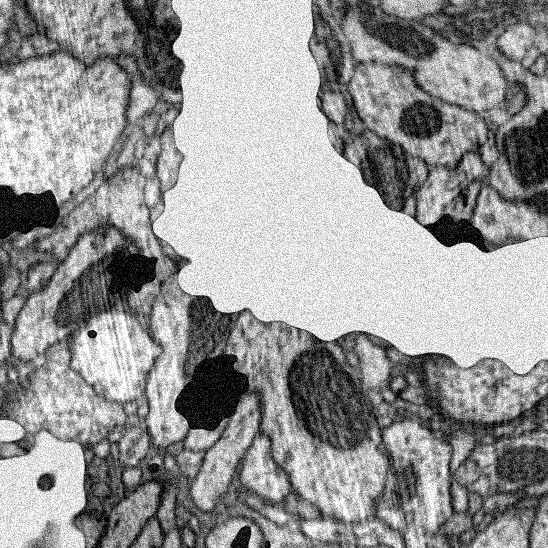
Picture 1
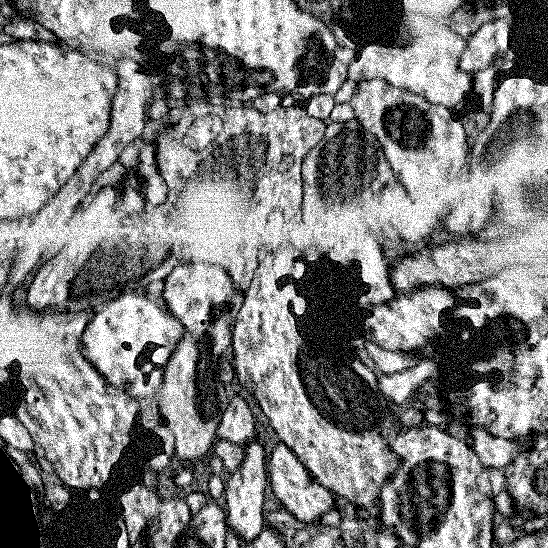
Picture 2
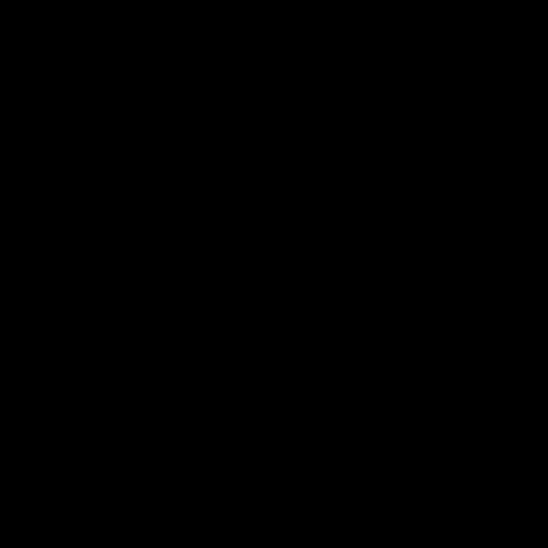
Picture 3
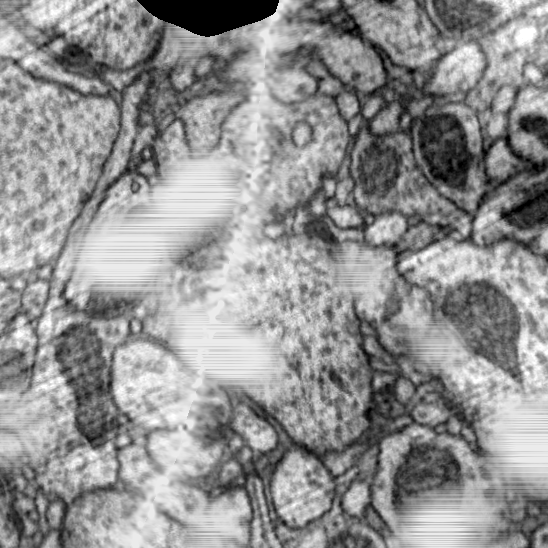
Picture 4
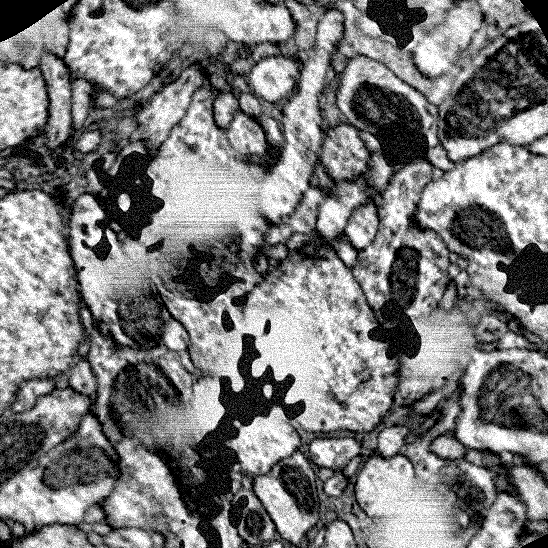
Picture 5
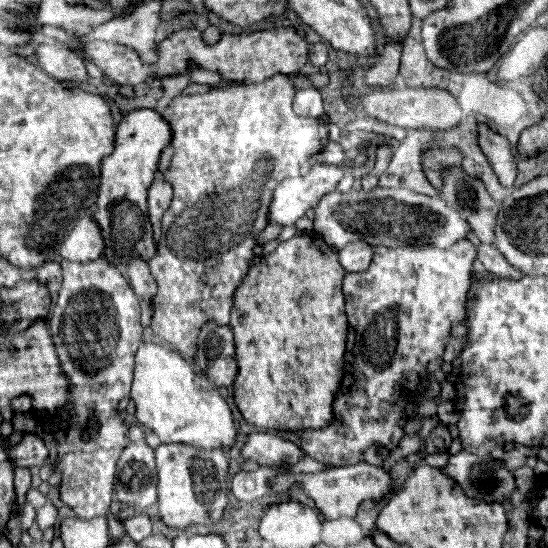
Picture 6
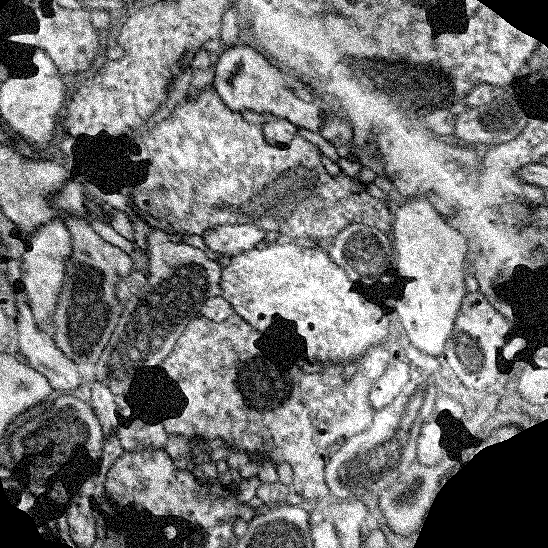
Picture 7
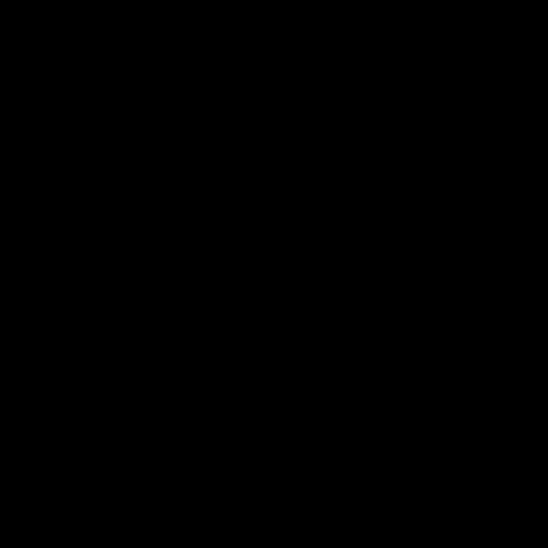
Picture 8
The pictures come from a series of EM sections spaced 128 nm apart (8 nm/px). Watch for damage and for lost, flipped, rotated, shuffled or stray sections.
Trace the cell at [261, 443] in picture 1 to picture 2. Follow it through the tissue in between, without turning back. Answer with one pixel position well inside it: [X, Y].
[302, 495]

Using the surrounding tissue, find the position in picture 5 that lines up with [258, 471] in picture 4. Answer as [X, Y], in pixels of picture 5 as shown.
[341, 486]

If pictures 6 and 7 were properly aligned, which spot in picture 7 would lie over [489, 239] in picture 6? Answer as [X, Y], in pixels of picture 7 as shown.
[109, 396]

